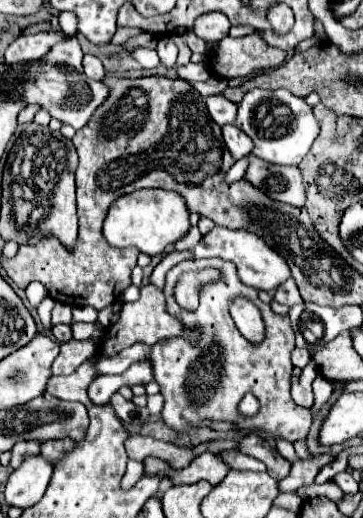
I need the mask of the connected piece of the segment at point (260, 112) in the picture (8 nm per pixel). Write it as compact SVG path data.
M251 89L245 93L239 103L235 125L253 139L253 155L273 165L299 165L319 133L311 107L301 97L295 97L285 89Z

